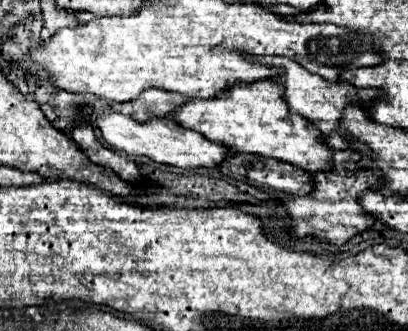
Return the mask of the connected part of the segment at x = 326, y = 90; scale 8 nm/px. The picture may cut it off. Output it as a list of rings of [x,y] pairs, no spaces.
[[[242,54],[252,62],[260,62],[260,64],[268,64],[268,66],[276,66],[280,68],[280,76],[278,82],[284,88],[284,100],[290,108],[290,112],[304,116],[308,122],[312,122],[314,126],[318,126],[318,130],[326,136],[330,134],[340,120],[340,112],[346,104],[354,102],[360,98],[360,106],[364,106],[370,98],[374,100],[376,96],[382,96],[380,90],[372,90],[372,88],[364,88],[364,90],[356,90],[356,86],[348,84],[348,82],[328,82],[318,74],[310,74],[306,68],[302,68],[298,62],[290,60],[290,58],[282,58],[282,56],[250,56],[250,54]]]

